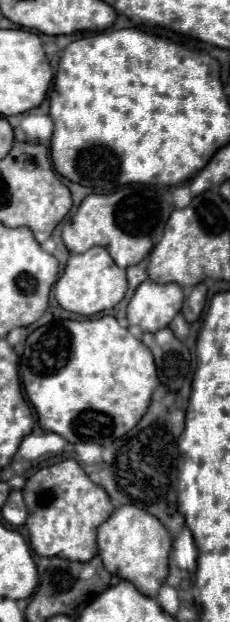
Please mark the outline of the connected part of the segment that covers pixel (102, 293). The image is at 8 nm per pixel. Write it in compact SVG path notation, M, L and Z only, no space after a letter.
M92 247L86 253L70 255L64 273L54 285L56 301L76 315L96 315L106 309L112 309L116 303L122 301L126 293L126 271L120 269L106 247Z

